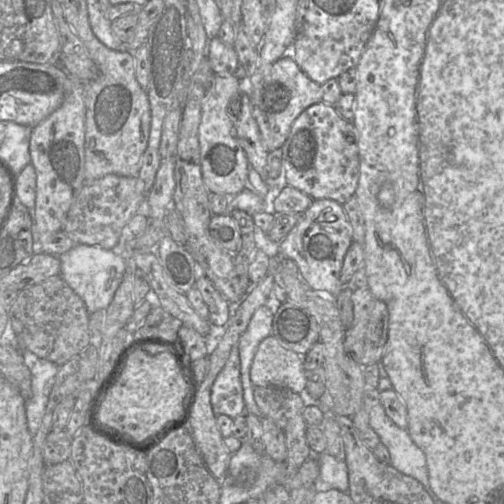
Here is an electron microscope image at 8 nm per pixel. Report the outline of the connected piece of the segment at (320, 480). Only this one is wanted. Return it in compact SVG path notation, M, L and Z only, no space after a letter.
M312 451L312 458L316 459L320 473L314 485L317 492L328 491L336 489L341 492L348 492L348 468L345 460L337 459L326 452L315 453Z

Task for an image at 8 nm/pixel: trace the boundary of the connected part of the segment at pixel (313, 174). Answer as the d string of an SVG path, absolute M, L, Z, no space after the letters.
M319 102L303 111L293 122L289 136L281 147L281 164L285 179L292 186L312 199L330 199L344 204L354 196L359 179L359 149L357 133L351 121L344 119L335 105Z

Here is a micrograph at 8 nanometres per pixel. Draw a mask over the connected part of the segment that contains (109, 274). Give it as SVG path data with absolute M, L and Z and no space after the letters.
M78 244L59 256L60 277L83 300L89 314L106 309L113 300L127 269L127 260L98 245Z

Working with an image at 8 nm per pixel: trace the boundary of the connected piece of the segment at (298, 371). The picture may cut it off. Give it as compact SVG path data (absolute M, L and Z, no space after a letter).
M270 335L259 344L250 368L256 387L280 387L299 393L306 388L303 357Z

